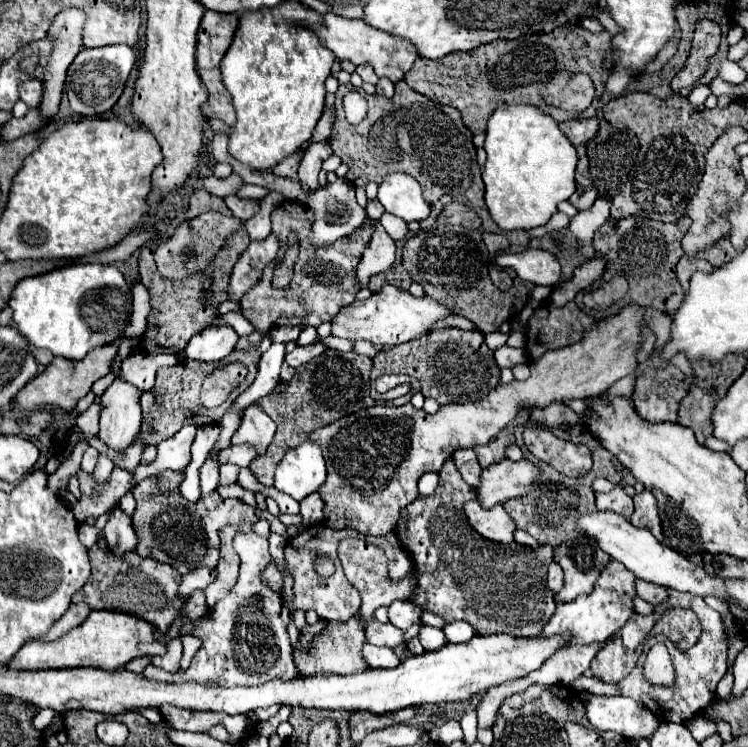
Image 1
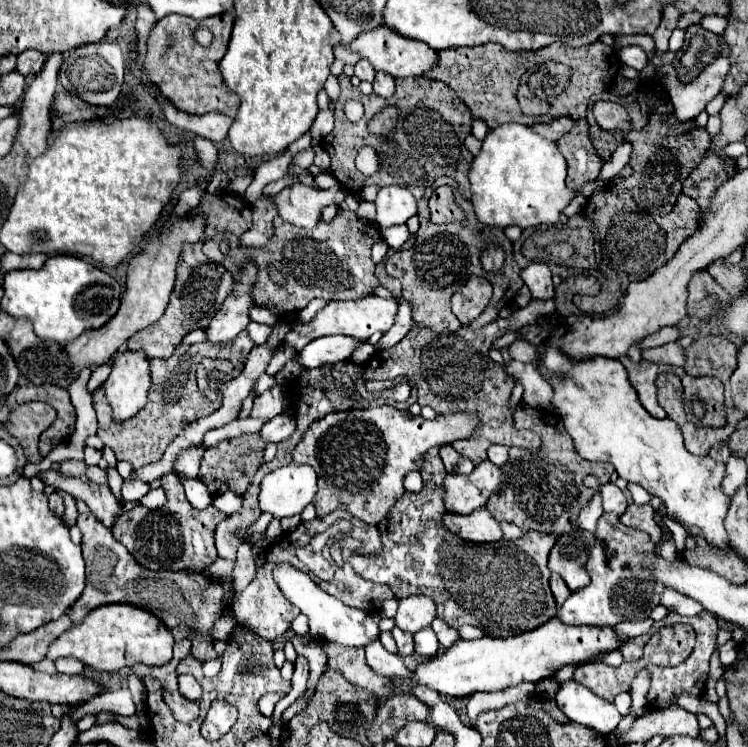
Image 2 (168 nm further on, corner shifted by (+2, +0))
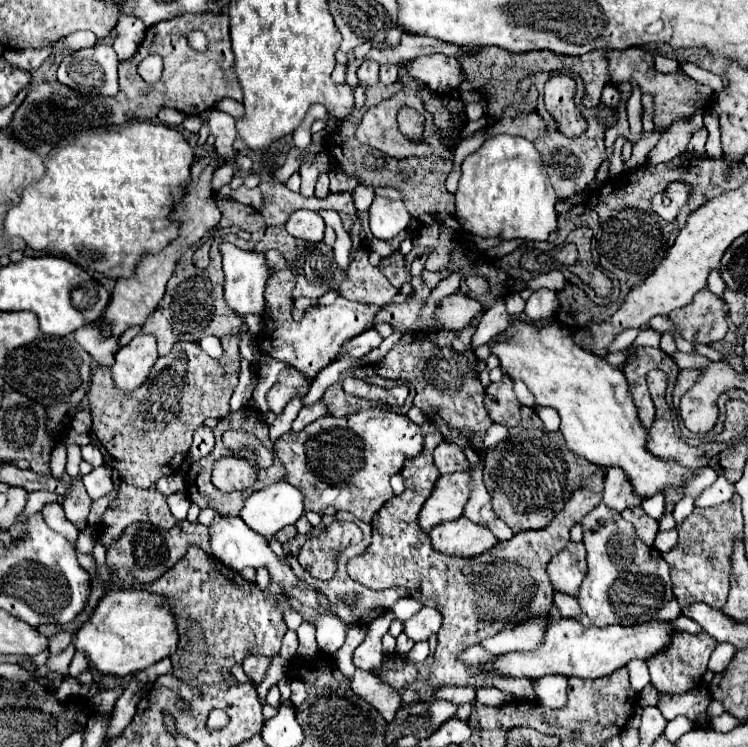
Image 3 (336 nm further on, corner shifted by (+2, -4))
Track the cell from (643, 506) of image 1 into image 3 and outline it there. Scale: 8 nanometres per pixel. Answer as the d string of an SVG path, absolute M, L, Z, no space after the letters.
M642 506L624 510L624 512L622 512L622 518L628 520L628 522L636 528L638 536L644 540L646 546L652 546L652 544L654 544L654 538L656 538L656 534L658 534L658 520L650 518L650 516L642 510Z

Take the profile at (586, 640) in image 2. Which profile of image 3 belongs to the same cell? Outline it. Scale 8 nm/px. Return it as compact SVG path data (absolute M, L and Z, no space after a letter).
M560 618L556 622L550 622L546 628L546 636L542 640L542 644L538 648L534 648L532 652L510 652L508 656L496 656L492 662L486 662L482 666L486 666L490 672L500 674L504 678L530 678L530 680L538 680L540 676L550 676L550 674L562 674L562 676L580 676L580 678L602 678L602 676L610 676L614 670L626 666L630 660L640 658L646 660L648 656L654 656L658 650L662 650L668 642L670 642L670 634L674 632L674 628L668 622L646 622L646 624L638 624L638 626L606 626L606 628L598 628L598 626L590 626L584 628L580 624L576 624L574 618Z

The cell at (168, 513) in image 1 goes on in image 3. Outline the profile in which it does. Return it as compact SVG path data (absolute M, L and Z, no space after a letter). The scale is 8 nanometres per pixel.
M176 522L170 530L160 532L158 528L142 528L138 524L128 526L120 538L108 548L106 552L106 564L108 568L112 568L114 576L118 576L120 584L128 584L128 580L138 580L140 584L150 584L154 580L158 580L164 572L168 572L188 550L190 544L198 544L204 552L208 552L212 556L212 548L208 548L210 544L210 536L208 536L208 526L200 524L200 522Z

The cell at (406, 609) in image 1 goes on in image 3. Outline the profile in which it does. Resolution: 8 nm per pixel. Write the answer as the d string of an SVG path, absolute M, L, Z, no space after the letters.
M422 606L412 618L404 622L404 634L410 636L414 642L428 640L432 634L440 630L440 624L442 624L440 612L436 612L434 608Z

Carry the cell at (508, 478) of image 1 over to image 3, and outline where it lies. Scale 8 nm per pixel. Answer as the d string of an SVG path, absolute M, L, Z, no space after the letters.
M458 472L446 474L436 480L436 486L428 498L428 502L420 510L420 526L428 532L436 524L456 520L464 514L464 506L472 492L472 474Z

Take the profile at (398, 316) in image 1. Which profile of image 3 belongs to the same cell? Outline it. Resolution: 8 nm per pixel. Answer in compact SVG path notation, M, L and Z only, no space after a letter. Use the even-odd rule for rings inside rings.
M278 250L266 252L266 264L272 270L272 276L266 284L266 292L264 292L266 310L262 316L264 322L262 322L262 330L256 338L256 344L262 352L288 362L296 370L314 378L322 368L326 368L328 364L332 364L336 360L336 354L344 342L348 342L350 338L372 328L372 322L380 308L370 306L370 304L350 302L342 296L338 296L336 302L330 306L308 308L304 318L300 322L294 322L292 314L288 312L288 294L294 288L294 274L286 266L286 260ZM268 340L270 340L270 346L268 346Z

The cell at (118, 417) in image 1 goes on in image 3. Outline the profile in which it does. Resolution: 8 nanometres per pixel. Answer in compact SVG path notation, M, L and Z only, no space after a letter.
M138 334L130 344L116 352L116 360L112 366L112 380L116 388L122 392L134 392L144 384L148 372L158 360L156 338Z

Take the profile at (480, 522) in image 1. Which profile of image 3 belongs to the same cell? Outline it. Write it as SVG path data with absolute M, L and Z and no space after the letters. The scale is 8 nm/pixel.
M464 516L454 522L434 526L430 530L430 538L438 552L452 556L476 556L496 546L496 536L492 536L490 528L472 524Z

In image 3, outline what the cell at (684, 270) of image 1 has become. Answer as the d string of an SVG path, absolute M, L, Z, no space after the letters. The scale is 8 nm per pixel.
M704 288L694 296L692 304L672 312L670 318L684 328L684 338L688 342L710 344L722 340L728 332L726 312L726 302Z

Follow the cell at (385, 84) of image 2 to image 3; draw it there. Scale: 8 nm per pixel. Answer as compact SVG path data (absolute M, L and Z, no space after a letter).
M384 64L380 66L380 84L388 86L388 84L394 84L398 80L398 68L392 66L392 64Z

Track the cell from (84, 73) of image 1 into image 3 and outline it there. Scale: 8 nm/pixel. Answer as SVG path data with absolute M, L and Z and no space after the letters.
M96 44L70 52L58 66L58 82L82 94L116 96L118 92L118 58L112 46Z

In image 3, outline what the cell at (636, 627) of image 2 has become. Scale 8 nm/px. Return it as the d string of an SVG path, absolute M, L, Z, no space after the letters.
M672 598L672 600L660 610L660 614L656 616L656 620L666 622L666 620L672 620L672 618L678 618L678 616L680 616L680 604L678 604L676 598Z

